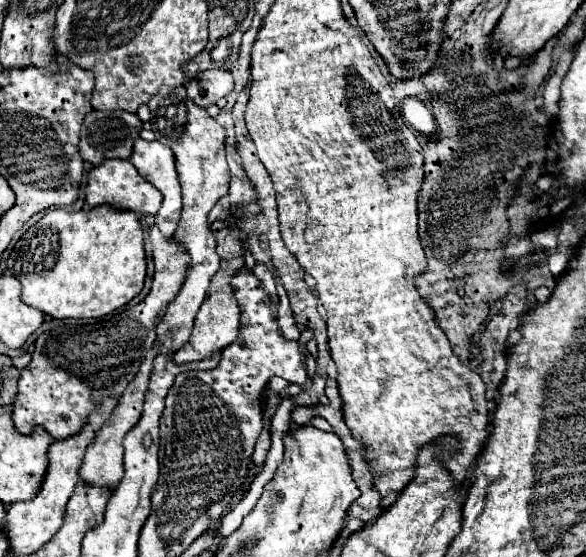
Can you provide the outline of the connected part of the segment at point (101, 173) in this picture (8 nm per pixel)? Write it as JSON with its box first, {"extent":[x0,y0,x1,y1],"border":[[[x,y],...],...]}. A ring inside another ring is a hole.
{"extent":[87,160,163,214],"border":[[[107,160],[95,166],[87,176],[87,204],[91,208],[107,204],[117,210],[129,210],[135,214],[155,214],[155,210],[161,206],[161,198],[163,196],[159,190],[155,190],[143,176],[139,176],[129,160]]]}

